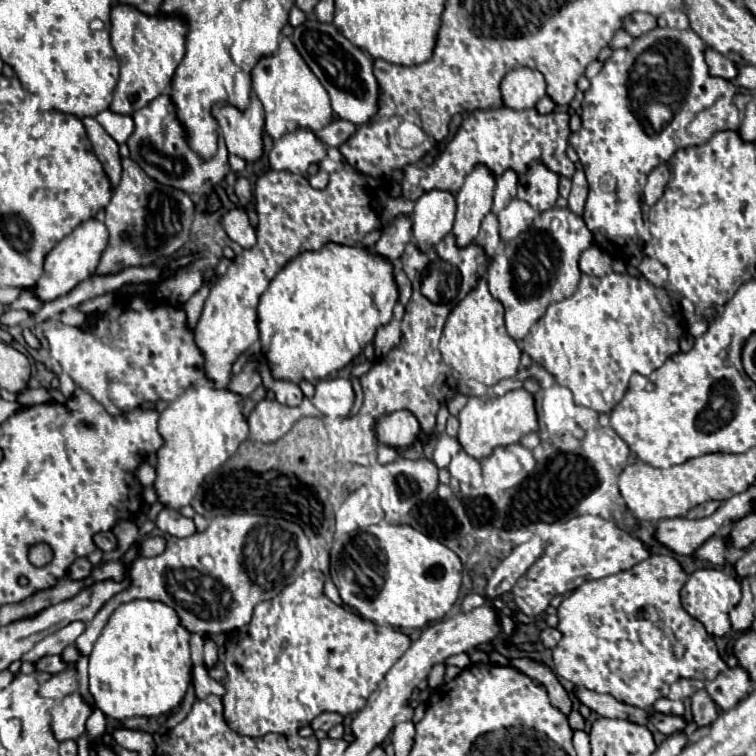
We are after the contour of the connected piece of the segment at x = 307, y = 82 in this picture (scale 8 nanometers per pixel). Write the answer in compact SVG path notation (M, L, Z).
M283 38L279 42L275 54L269 54L255 64L251 72L251 86L257 98L265 106L265 132L273 140L297 128L319 132L323 126L327 126L333 120L327 90L319 84L317 76L309 70L309 66L299 56L299 52L295 50L289 38Z

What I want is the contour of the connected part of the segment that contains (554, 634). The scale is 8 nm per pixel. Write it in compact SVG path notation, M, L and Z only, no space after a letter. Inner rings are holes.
M545 628L543 632L541 632L541 640L543 640L543 644L547 646L547 648L555 648L555 644L561 640L561 632L557 630L557 628Z

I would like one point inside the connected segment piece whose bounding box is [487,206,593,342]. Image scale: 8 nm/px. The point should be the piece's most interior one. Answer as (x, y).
(542, 266)

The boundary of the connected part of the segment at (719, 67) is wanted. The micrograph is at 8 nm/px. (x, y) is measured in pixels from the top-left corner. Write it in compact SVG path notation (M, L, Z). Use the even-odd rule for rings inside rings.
M705 48L705 62L709 66L709 74L715 78L723 78L723 80L731 82L739 74L737 64L713 48Z

